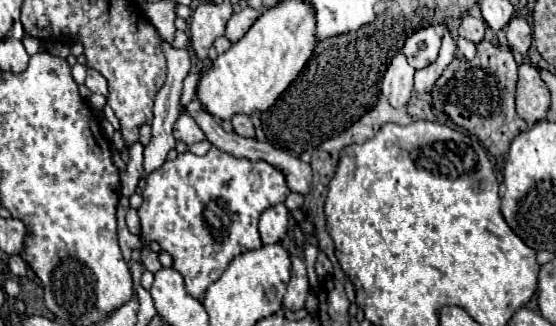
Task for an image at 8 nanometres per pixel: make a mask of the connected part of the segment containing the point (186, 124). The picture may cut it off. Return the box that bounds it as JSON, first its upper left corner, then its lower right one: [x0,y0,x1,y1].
[174,113,204,145]

